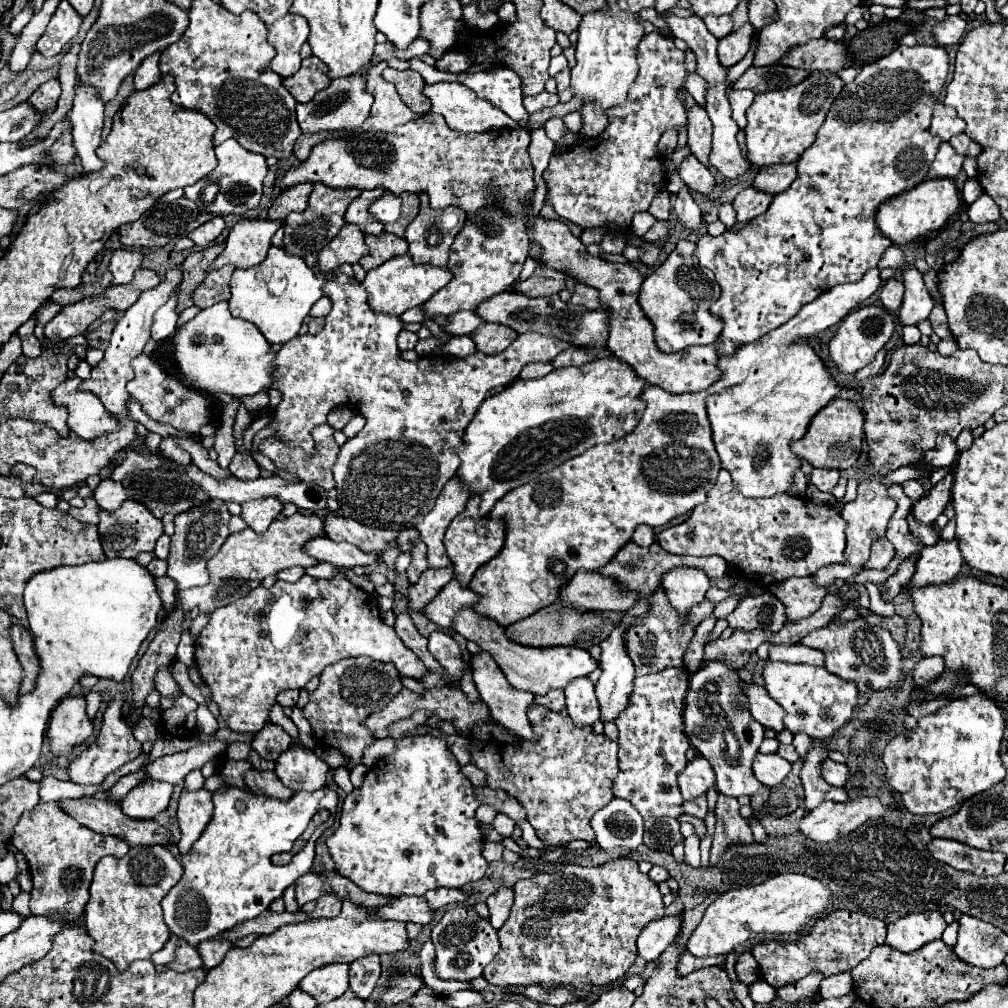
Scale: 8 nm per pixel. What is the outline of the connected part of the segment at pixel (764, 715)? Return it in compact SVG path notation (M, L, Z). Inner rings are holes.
M739 682L739 686L743 688L743 692L747 696L753 718L757 722L761 722L765 728L773 728L775 732L781 732L785 710L773 698L769 698L767 690L763 686L747 684L747 682Z

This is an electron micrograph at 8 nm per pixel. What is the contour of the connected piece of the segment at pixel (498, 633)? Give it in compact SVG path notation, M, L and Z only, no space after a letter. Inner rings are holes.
M463 608L453 622L453 628L467 640L475 642L481 650L489 652L499 668L505 672L511 686L517 690L527 690L531 694L547 694L549 690L563 690L575 678L589 676L593 670L599 668L599 660L595 660L587 650L577 646L551 646L551 648L529 648L511 642L505 636L505 628L501 628L495 620L479 616L475 610Z

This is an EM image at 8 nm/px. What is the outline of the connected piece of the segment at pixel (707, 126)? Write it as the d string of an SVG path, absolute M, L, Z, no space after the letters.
M695 104L693 108L687 110L687 134L689 134L689 150L691 154L697 156L703 164L709 166L707 156L711 152L711 120L701 104Z

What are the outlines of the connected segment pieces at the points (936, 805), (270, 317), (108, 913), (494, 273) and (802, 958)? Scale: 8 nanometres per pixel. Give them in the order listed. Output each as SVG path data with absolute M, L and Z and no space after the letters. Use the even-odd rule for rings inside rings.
M985 694L957 698L941 708L937 714L919 718L917 728L905 730L895 736L885 752L883 762L887 768L887 782L901 792L903 806L913 814L937 814L955 808L965 798L979 794L1005 778L1005 766L999 758L999 746L1005 730L1005 716L1001 708Z
M271 246L265 262L261 262L257 268L233 272L229 310L235 318L255 324L271 344L285 344L297 336L311 306L323 298L325 284L327 280L315 278L313 270L303 258L288 254L284 248Z
M165 846L131 848L127 856L119 860L111 856L101 858L95 866L95 876L91 882L91 898L85 906L85 930L95 940L93 952L109 958L123 972L133 960L149 960L153 952L161 950L169 940L169 928L163 922L163 910L159 902L181 880L181 874L183 874L181 864Z
M493 206L485 208L477 216L467 218L465 228L457 234L449 252L447 270L453 274L453 280L421 306L425 312L425 320L431 320L435 316L451 316L459 310L475 312L481 302L501 292L507 292L519 278L519 272L527 256L529 240L521 216L513 220L511 216L507 216L503 208Z
M837 910L831 912L825 920L819 920L809 936L791 942L785 946L785 942L763 942L757 944L753 948L753 956L759 962L759 970L765 978L765 982L769 982L773 988L783 988L785 984L793 984L801 978L805 978L811 970L821 970L825 976L831 974L839 974L843 970L851 970L853 966L857 966L861 960L865 960L871 950L879 944L885 942L885 922L861 914L861 912L847 912L847 910Z

